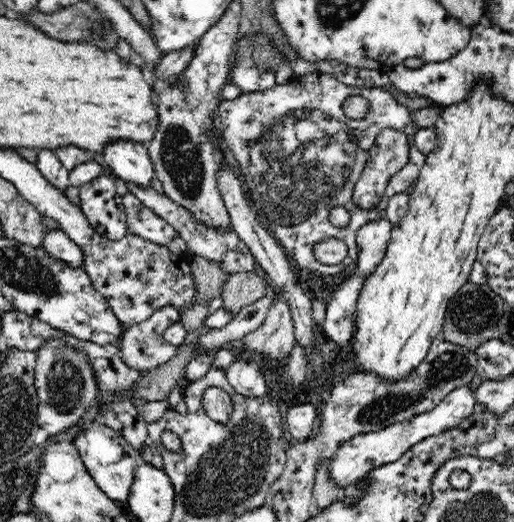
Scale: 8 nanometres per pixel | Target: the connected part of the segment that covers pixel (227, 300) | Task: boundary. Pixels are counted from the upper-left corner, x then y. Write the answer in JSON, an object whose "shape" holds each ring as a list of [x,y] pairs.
{"shape":[[[261,270],[231,274],[221,291],[223,308],[234,317],[242,307],[270,294],[264,278]]]}

